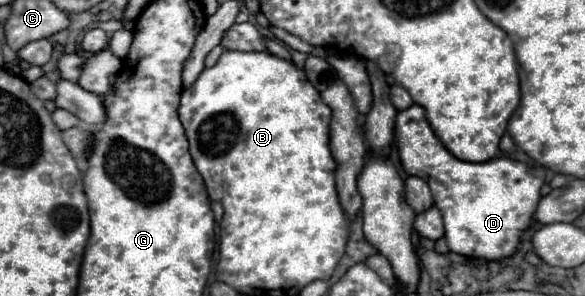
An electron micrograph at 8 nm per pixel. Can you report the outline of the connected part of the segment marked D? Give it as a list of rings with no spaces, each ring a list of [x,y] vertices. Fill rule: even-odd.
[[[412,105],[404,111],[398,111],[395,121],[394,137],[398,145],[398,155],[402,161],[402,167],[408,175],[420,177],[430,185],[434,205],[440,209],[444,217],[444,227],[448,227],[446,243],[450,251],[466,257],[478,257],[478,259],[502,259],[516,251],[522,231],[530,225],[530,211],[534,211],[534,203],[540,199],[540,187],[544,183],[544,171],[532,169],[526,163],[512,161],[508,157],[496,157],[488,163],[466,163],[450,155],[450,151],[438,141],[434,131],[430,129],[424,109],[420,105]],[[528,177],[532,177],[532,193],[528,185]]]

